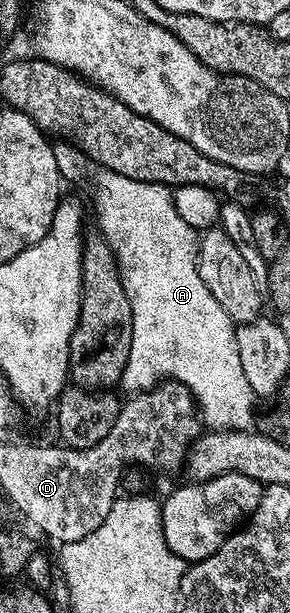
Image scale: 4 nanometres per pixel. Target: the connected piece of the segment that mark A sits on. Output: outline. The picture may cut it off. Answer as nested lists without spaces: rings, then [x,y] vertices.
[[[59,139],[53,147],[60,178],[91,177],[95,211],[99,215],[98,232],[115,253],[119,278],[125,287],[125,295],[129,295],[129,307],[133,307],[133,343],[129,343],[129,363],[125,363],[122,388],[134,395],[154,389],[164,379],[170,379],[185,386],[195,398],[204,426],[250,430],[257,421],[257,396],[250,389],[241,367],[235,338],[237,325],[225,307],[213,299],[209,287],[205,287],[205,279],[201,279],[197,264],[200,234],[177,213],[172,190],[161,183],[145,183],[141,179],[129,179],[129,175],[117,175],[117,171],[110,171],[85,155],[74,142]]]

